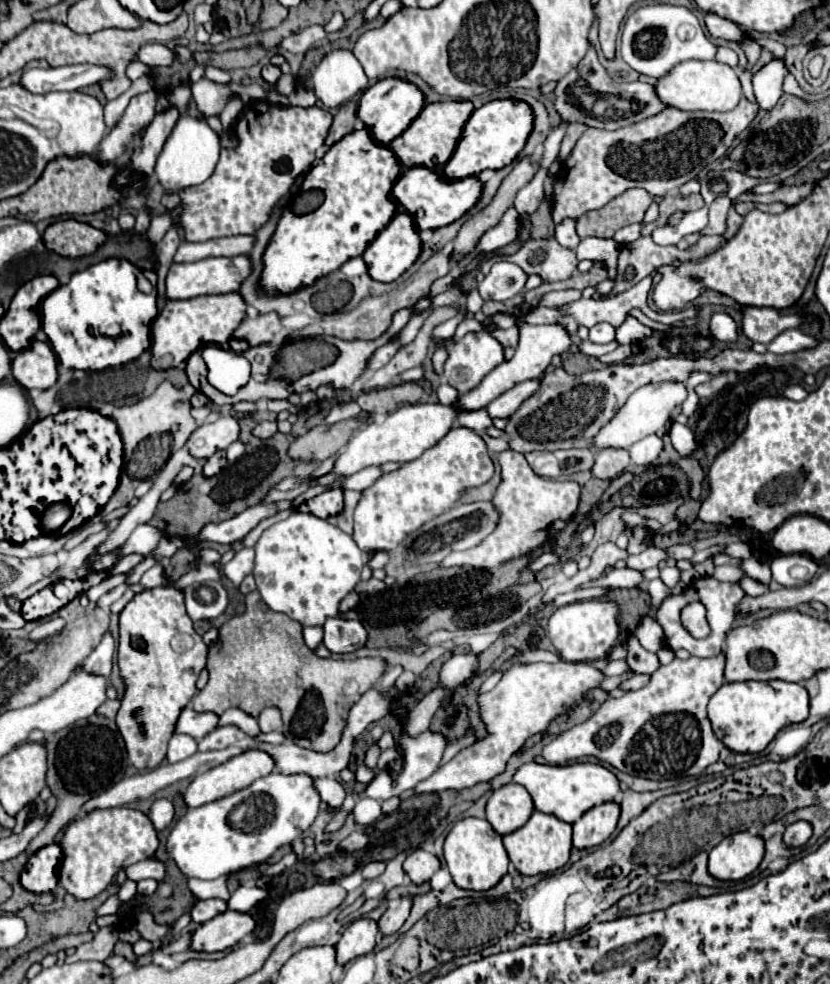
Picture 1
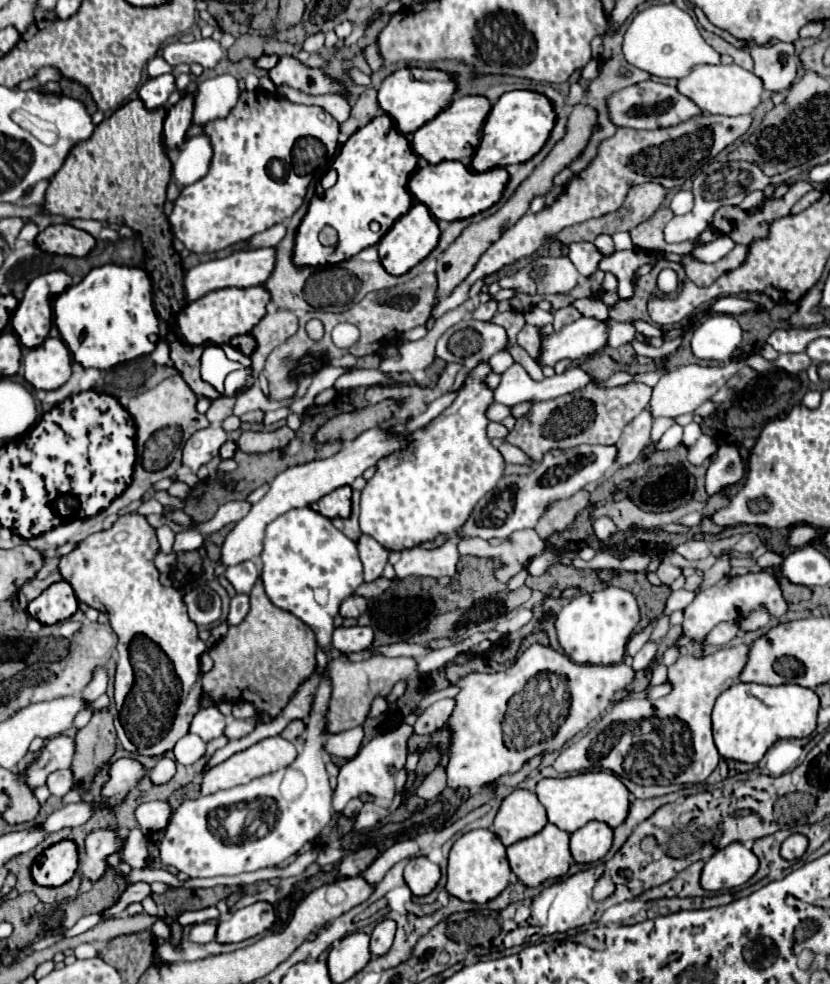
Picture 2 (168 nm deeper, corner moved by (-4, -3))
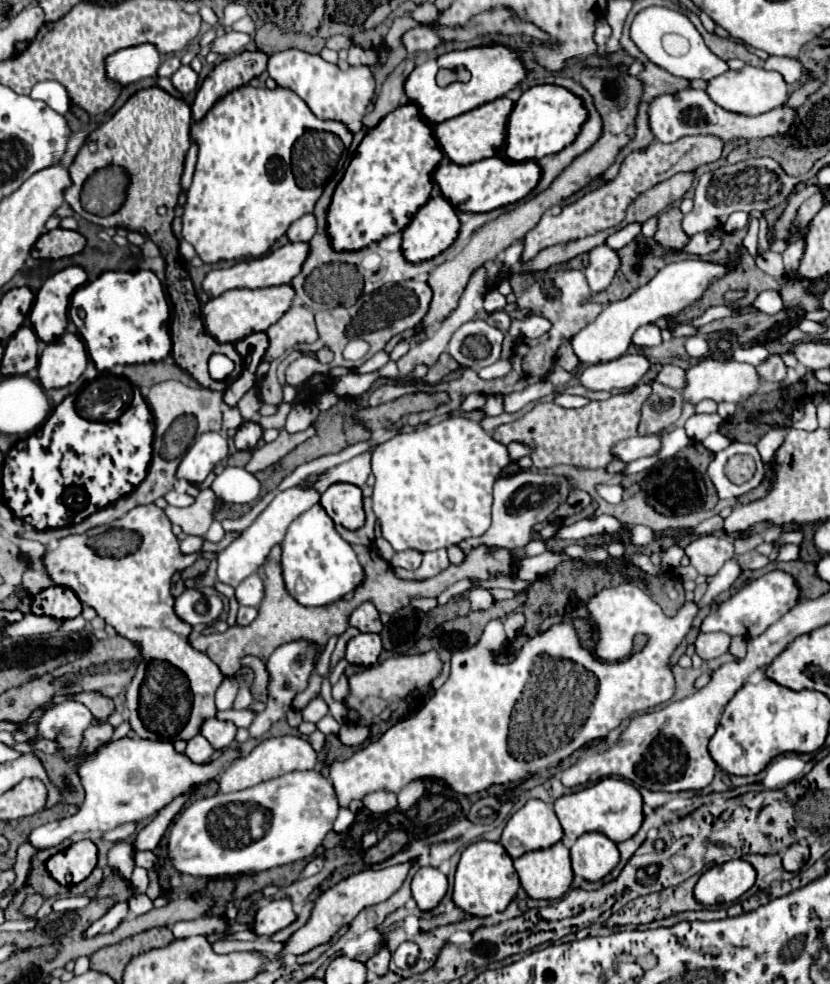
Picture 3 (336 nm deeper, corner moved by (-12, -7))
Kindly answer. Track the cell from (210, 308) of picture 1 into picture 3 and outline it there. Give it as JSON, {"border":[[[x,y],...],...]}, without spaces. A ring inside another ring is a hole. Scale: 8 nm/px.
{"border":[[[268,286],[268,288],[234,288],[228,290],[216,298],[210,298],[202,310],[204,324],[210,336],[214,336],[218,342],[238,342],[246,338],[252,332],[264,332],[274,322],[278,322],[290,308],[294,300],[292,286]]]}

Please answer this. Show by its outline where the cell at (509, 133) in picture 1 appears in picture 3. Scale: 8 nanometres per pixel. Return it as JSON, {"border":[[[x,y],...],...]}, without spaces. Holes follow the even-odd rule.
{"border":[[[554,84],[532,86],[514,104],[514,110],[508,120],[504,154],[512,162],[524,162],[560,152],[576,140],[586,118],[588,118],[588,110],[584,108],[582,98],[572,94],[570,90],[564,90],[562,86],[554,86]]]}

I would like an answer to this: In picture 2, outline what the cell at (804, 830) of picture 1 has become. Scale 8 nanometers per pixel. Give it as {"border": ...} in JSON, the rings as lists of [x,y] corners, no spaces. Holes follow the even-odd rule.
{"border":[[[792,834],[782,842],[780,854],[786,860],[796,860],[806,852],[806,846],[808,846],[808,838],[804,834]]]}

